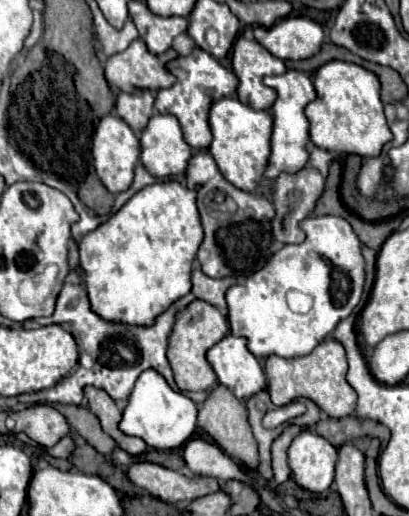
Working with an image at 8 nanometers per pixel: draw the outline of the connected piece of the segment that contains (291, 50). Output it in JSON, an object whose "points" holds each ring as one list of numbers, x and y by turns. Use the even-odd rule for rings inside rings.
{"points":[[286,17,270,29,256,27,254,37,278,59,306,59,324,43,322,27,308,17]]}

